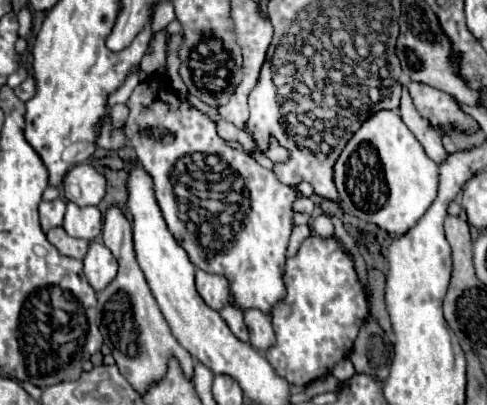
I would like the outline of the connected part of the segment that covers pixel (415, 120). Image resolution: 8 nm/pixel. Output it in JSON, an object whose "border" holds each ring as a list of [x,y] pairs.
{"border":[[[402,87],[398,115],[402,117],[402,121],[406,123],[406,127],[416,135],[416,139],[422,143],[424,151],[428,153],[428,157],[434,159],[436,163],[442,163],[444,157],[446,157],[446,151],[442,147],[440,133],[434,129],[434,125],[430,125],[430,121],[426,121],[418,113],[418,109],[414,109],[414,103],[410,101],[410,93],[406,93],[406,87]]]}

